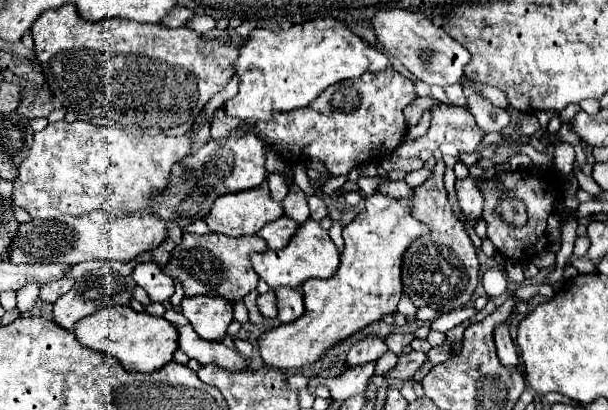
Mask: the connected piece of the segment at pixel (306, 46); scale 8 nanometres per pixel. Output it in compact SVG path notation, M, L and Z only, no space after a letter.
M325 17L287 31L271 33L267 29L251 31L249 39L239 47L235 73L239 75L239 93L223 103L223 111L239 121L269 121L275 111L291 111L307 107L329 85L357 79L367 71L389 67L389 59L353 35L343 23Z

